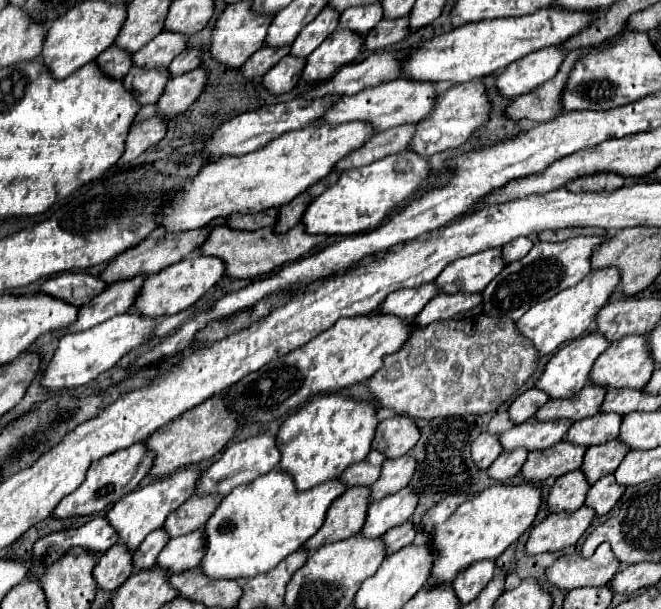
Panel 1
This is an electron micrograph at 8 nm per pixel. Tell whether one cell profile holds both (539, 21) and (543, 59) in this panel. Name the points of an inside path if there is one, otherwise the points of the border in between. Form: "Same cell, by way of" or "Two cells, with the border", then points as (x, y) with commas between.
Two cells, with the border (497, 74), (502, 73), (512, 62), (524, 58), (524, 56), (532, 52), (537, 52), (550, 46), (563, 47)

